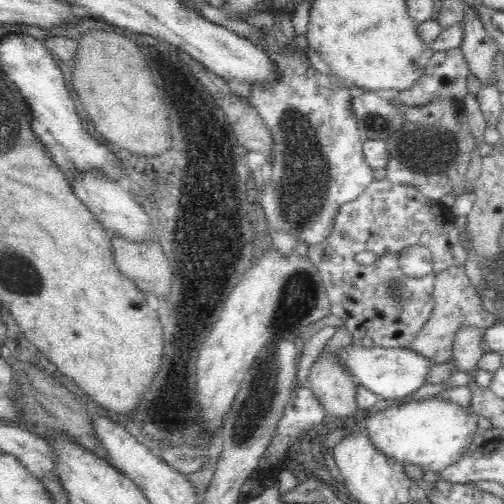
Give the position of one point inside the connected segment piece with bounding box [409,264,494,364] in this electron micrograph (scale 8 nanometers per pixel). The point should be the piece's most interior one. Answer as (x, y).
(456, 301)

